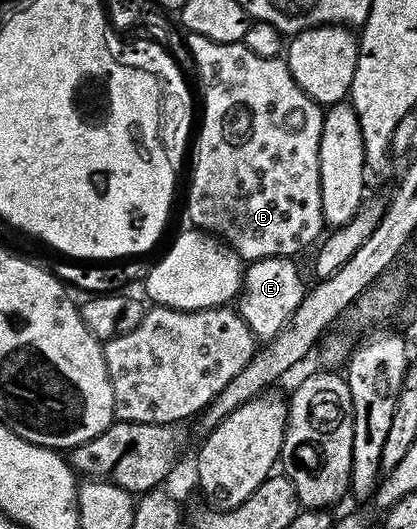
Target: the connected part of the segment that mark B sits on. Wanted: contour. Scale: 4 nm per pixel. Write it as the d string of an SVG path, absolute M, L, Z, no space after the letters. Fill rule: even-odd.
M187 32L185 38L187 39L187 48L189 51L191 51L192 58L195 59L195 68L197 71L199 71L199 88L201 91L203 91L203 125L201 125L200 128L198 125L197 139L193 144L193 156L195 152L195 165L193 165L191 168L191 189L189 189L187 192L188 218L191 219L193 223L195 223L192 225L194 225L196 229L202 230L218 238L220 241L222 241L222 243L226 244L228 248L232 248L232 250L238 254L239 259L244 262L260 260L261 258L273 258L274 256L289 256L292 258L298 257L298 252L305 251L311 243L314 245L316 241L318 241L320 237L324 235L325 232L323 215L321 214L321 170L319 169L319 163L317 162L317 150L321 146L321 126L323 125L324 109L320 107L320 105L314 104L314 102L308 98L305 93L303 93L301 86L297 86L297 82L293 82L293 74L289 74L286 59L261 58L261 54L253 54L253 50L249 50L246 44L242 42L237 44L218 44L217 42L213 42L213 38L201 38L201 34L193 34L192 32Z

